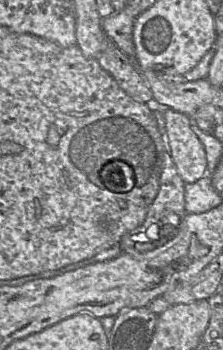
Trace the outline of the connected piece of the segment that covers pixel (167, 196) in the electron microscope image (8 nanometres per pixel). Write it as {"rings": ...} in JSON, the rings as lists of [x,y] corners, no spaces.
{"rings":[[[167,150],[160,154],[160,188],[154,199],[146,220],[142,226],[133,232],[137,234],[148,230],[153,223],[159,226],[167,224],[165,211],[173,211],[182,218],[187,214],[185,208],[185,182],[179,175],[179,172]]]}

